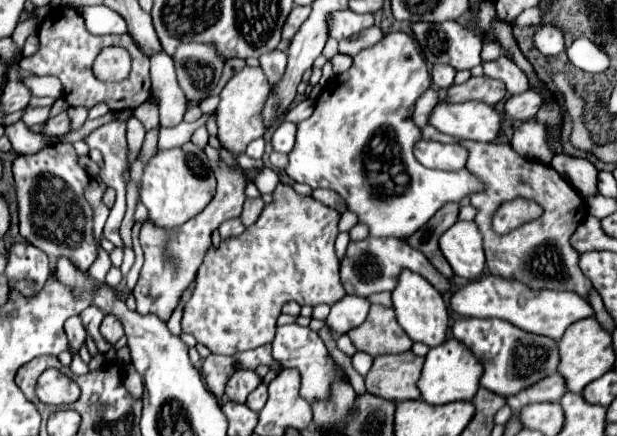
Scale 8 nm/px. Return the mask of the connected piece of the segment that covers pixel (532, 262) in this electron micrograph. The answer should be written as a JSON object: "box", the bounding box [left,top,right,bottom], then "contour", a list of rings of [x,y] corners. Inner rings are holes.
{"box":[458,141,592,297],"contour":[[[458,141],[458,145],[468,149],[466,169],[470,173],[474,173],[484,183],[482,191],[470,195],[470,205],[478,211],[474,221],[480,227],[482,237],[484,237],[484,253],[486,253],[488,271],[492,275],[500,275],[500,277],[506,277],[506,279],[512,277],[512,279],[524,281],[526,285],[530,285],[534,289],[572,289],[572,291],[580,293],[582,297],[586,297],[592,283],[580,273],[578,253],[570,247],[570,235],[574,233],[578,223],[582,223],[588,215],[586,201],[582,199],[582,195],[552,165],[546,165],[546,163],[540,163],[540,161],[528,161],[528,159],[520,157],[508,143],[488,143],[488,145],[484,145],[484,143],[476,143],[476,141]],[[516,197],[536,201],[542,207],[542,215],[538,219],[534,219],[534,223],[530,223],[530,225],[516,227],[506,235],[498,235],[492,227],[492,217],[502,203],[514,201]]]}

